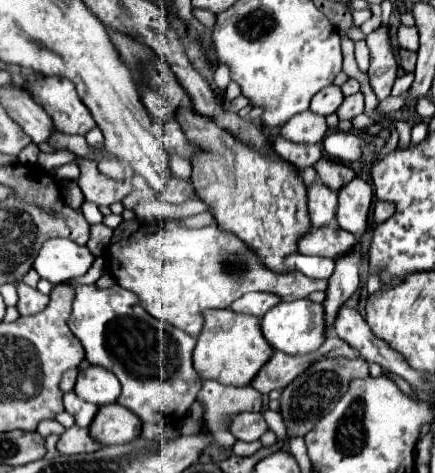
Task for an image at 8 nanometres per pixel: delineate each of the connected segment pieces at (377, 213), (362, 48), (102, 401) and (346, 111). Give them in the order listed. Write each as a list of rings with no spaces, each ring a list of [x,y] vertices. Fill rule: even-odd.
[[[377,200],[375,210],[373,210],[373,218],[375,218],[375,222],[379,224],[379,222],[385,222],[387,218],[391,218],[393,212],[395,212],[395,206],[393,206],[391,202],[381,202],[381,200]]]
[[[357,40],[355,42],[355,58],[357,58],[359,70],[367,72],[367,68],[369,68],[369,50],[367,50],[365,40]]]
[[[89,366],[77,376],[75,394],[81,400],[91,402],[95,406],[105,406],[117,402],[121,394],[121,384],[113,372],[107,372],[105,368]]]
[[[357,92],[343,100],[343,104],[337,110],[337,116],[339,116],[339,120],[351,120],[361,112],[363,112],[363,94]]]

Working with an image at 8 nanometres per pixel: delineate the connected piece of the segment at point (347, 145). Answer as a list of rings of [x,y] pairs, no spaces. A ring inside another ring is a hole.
[[[333,132],[323,140],[323,148],[329,156],[341,158],[341,160],[359,160],[361,148],[359,138],[353,132]]]

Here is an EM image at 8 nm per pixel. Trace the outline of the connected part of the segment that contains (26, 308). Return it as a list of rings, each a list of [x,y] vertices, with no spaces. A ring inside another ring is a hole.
[[[19,282],[17,290],[19,290],[17,310],[19,310],[21,316],[33,316],[33,314],[41,312],[49,304],[49,296],[41,294],[37,288],[31,288],[31,286]]]

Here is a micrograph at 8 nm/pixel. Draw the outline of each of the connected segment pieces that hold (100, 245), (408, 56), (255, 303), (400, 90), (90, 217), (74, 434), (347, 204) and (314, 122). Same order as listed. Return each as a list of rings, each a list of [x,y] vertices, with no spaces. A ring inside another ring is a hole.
[[[95,224],[95,226],[91,226],[91,238],[87,242],[87,248],[95,256],[101,256],[107,250],[107,246],[109,246],[111,236],[113,236],[113,230],[111,228],[107,228],[105,224]]]
[[[399,50],[397,52],[397,60],[399,60],[399,66],[405,70],[405,72],[413,72],[415,70],[415,56],[417,52],[411,52],[411,50]]]
[[[251,292],[247,296],[241,296],[239,300],[235,300],[231,304],[231,310],[235,312],[243,312],[243,314],[253,314],[253,316],[263,316],[265,312],[269,312],[275,304],[279,304],[281,298],[269,292]]]
[[[403,74],[403,76],[399,76],[399,78],[395,80],[395,86],[393,86],[391,96],[401,96],[401,94],[405,94],[405,90],[411,86],[411,80],[413,80],[413,74]]]
[[[84,202],[81,206],[81,210],[88,222],[102,222],[103,215],[99,211],[98,206],[92,202]]]
[[[71,426],[67,428],[59,442],[57,442],[57,452],[59,454],[83,454],[83,452],[95,452],[101,446],[95,444],[89,436],[87,428],[79,428],[79,426]]]
[[[355,176],[349,184],[345,184],[337,192],[337,196],[339,196],[339,206],[335,218],[339,228],[353,234],[363,234],[367,228],[367,214],[373,198],[371,184]]]
[[[310,109],[301,112],[301,114],[295,114],[281,128],[281,136],[285,140],[291,140],[291,142],[309,142],[309,144],[315,144],[315,142],[323,140],[325,134],[327,134],[325,118],[313,114]]]

